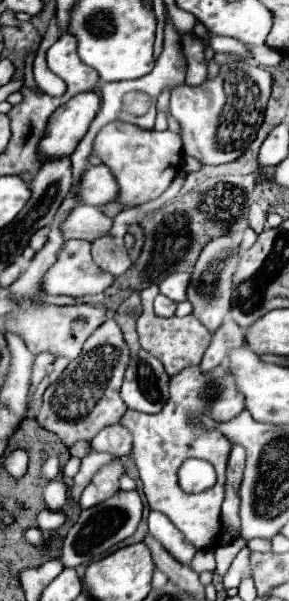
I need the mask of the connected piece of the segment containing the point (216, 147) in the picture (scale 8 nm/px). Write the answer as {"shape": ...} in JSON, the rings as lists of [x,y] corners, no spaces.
{"shape":[[[240,61],[220,65],[218,75],[198,87],[182,85],[172,89],[170,113],[182,127],[184,153],[196,157],[204,165],[222,165],[238,159],[252,139],[256,139],[270,93],[272,75],[260,65],[246,65]]]}

